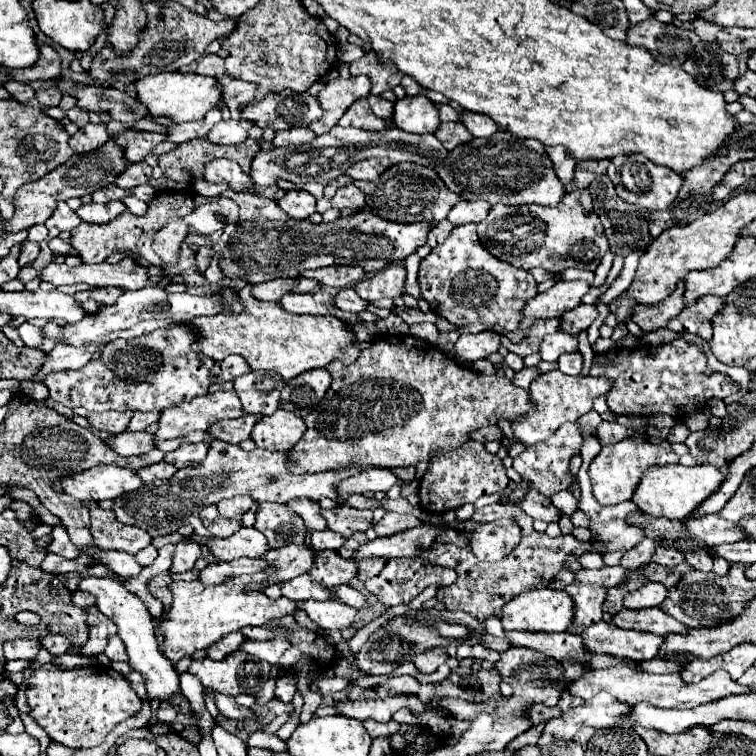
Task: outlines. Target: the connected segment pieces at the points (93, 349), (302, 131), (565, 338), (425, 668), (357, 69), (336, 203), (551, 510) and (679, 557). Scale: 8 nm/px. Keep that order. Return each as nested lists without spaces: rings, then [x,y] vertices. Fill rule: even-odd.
[[[58,342],[54,350],[48,354],[48,362],[44,362],[44,374],[34,376],[32,380],[44,380],[46,374],[56,372],[56,370],[72,370],[72,368],[82,368],[92,354],[96,354],[102,346],[66,346],[66,342]]]
[[[292,128],[292,130],[280,130],[276,132],[276,138],[272,142],[272,146],[276,148],[284,148],[284,146],[302,146],[308,144],[316,138],[316,134],[308,128]]]
[[[562,330],[554,332],[554,334],[548,334],[542,344],[540,344],[540,356],[542,360],[558,360],[562,354],[566,352],[574,352],[578,350],[578,334],[566,334]]]
[[[438,646],[438,648],[430,648],[430,650],[422,652],[422,654],[416,654],[412,662],[416,664],[416,668],[418,668],[420,672],[424,672],[424,674],[432,674],[440,664],[446,662],[446,658],[448,658],[446,650]]]
[[[366,52],[360,60],[350,64],[350,74],[360,76],[366,74],[372,80],[372,94],[382,94],[386,90],[392,90],[400,84],[402,74],[394,64],[382,64],[376,58],[376,52]]]
[[[354,184],[342,186],[342,188],[338,188],[336,196],[332,198],[332,206],[338,208],[338,210],[344,210],[344,208],[362,210],[362,208],[364,208],[364,194],[362,194],[362,190],[356,188]]]
[[[530,488],[530,494],[522,502],[516,502],[516,508],[520,508],[524,514],[532,516],[534,520],[544,520],[544,522],[556,522],[560,518],[560,510],[552,506],[550,498],[540,494],[538,490]]]
[[[660,548],[654,554],[654,562],[664,564],[664,566],[676,566],[676,564],[684,562],[684,554],[680,550],[674,550],[674,548]]]

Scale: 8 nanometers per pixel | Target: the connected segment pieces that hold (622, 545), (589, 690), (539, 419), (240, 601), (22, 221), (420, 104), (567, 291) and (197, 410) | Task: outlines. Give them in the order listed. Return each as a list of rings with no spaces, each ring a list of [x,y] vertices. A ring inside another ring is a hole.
[[[584,436],[584,438],[586,438],[586,442],[584,442],[586,446],[582,448],[582,454],[580,454],[584,462],[582,462],[582,468],[578,472],[578,480],[580,480],[580,486],[582,486],[582,500],[580,500],[578,506],[580,506],[580,510],[584,510],[590,516],[590,530],[592,530],[594,538],[602,542],[602,544],[598,544],[598,548],[602,550],[600,554],[614,552],[614,550],[630,550],[630,548],[634,548],[644,538],[644,534],[642,534],[642,526],[630,526],[630,522],[626,522],[626,518],[630,514],[636,514],[636,512],[638,514],[646,514],[646,512],[638,510],[638,506],[634,506],[634,502],[624,502],[624,504],[618,504],[618,506],[602,506],[602,504],[598,504],[598,500],[592,494],[592,486],[590,486],[590,478],[588,478],[588,464],[600,452],[602,446],[592,436]]]
[[[614,666],[614,668],[604,668],[604,670],[590,670],[586,674],[582,674],[572,686],[570,692],[574,696],[580,696],[584,700],[590,700],[592,696],[596,696],[600,690],[612,694],[614,698],[618,698],[624,704],[638,704],[638,702],[650,702],[658,708],[696,708],[700,704],[706,702],[716,702],[720,698],[728,698],[728,696],[736,696],[746,692],[746,686],[738,684],[736,680],[730,678],[730,674],[726,674],[726,670],[716,670],[710,676],[706,676],[704,680],[696,682],[696,684],[688,684],[682,682],[680,674],[648,674],[648,672],[634,672],[628,670],[624,666]]]
[[[552,370],[542,374],[540,378],[536,378],[530,386],[530,396],[536,402],[536,412],[528,414],[522,420],[512,422],[512,430],[514,436],[524,442],[526,446],[532,446],[536,442],[542,442],[546,438],[550,438],[564,422],[576,422],[580,416],[588,414],[592,410],[592,404],[598,396],[604,396],[610,392],[612,388],[612,380],[602,378],[594,378],[594,376],[568,376],[562,374],[560,370]]]
[[[256,572],[246,578],[232,578],[220,582],[218,586],[202,586],[196,582],[172,582],[174,604],[166,616],[158,622],[158,634],[164,636],[162,650],[170,660],[180,660],[186,654],[194,654],[196,648],[210,648],[214,642],[220,642],[222,636],[242,630],[246,626],[264,626],[282,616],[294,616],[302,602],[290,598],[268,598],[262,590],[248,592],[246,586],[262,584],[268,578],[266,572]]]
[[[110,138],[106,144],[102,144],[98,150],[92,150],[90,154],[74,154],[68,162],[58,166],[50,174],[42,176],[38,182],[24,184],[22,190],[16,192],[16,196],[14,196],[16,212],[14,212],[12,220],[4,220],[6,232],[20,232],[34,224],[44,224],[50,218],[50,214],[54,212],[54,206],[58,202],[66,202],[72,196],[82,198],[86,194],[92,194],[94,190],[100,190],[100,188],[116,182],[116,178],[118,178],[118,174],[122,174],[122,170],[126,170],[126,156],[124,156],[122,146],[118,146],[116,138]]]
[[[424,94],[406,96],[394,104],[394,124],[404,132],[430,134],[440,124],[438,108]]]
[[[584,280],[558,282],[554,288],[540,292],[524,306],[524,316],[534,318],[556,318],[574,306],[582,304],[582,296],[590,290],[590,284]]]
[[[234,390],[214,392],[164,410],[158,420],[160,428],[154,436],[156,440],[180,438],[194,430],[208,430],[212,424],[224,418],[238,418],[238,416],[242,416],[242,402],[238,402]]]

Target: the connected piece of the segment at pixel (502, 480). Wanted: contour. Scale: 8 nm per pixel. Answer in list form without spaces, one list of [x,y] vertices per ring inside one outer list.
[[[468,440],[458,450],[434,458],[434,466],[424,474],[418,496],[422,498],[422,508],[430,512],[448,512],[456,510],[468,502],[476,502],[484,494],[502,492],[508,486],[508,476],[502,460],[496,454],[490,454],[484,444]]]

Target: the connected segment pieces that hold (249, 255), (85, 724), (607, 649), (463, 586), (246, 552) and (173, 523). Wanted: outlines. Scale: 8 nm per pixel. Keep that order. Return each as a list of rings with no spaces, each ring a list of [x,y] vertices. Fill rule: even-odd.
[[[228,190],[228,196],[240,206],[240,220],[236,236],[228,236],[224,255],[212,245],[220,256],[220,268],[228,278],[244,278],[248,282],[266,282],[272,278],[294,278],[308,268],[322,268],[334,264],[362,266],[366,272],[378,272],[390,264],[400,264],[420,246],[426,244],[428,230],[436,222],[398,224],[386,222],[368,212],[358,212],[346,218],[338,218],[330,224],[312,224],[310,220],[294,220],[280,206],[264,196],[238,194]]]
[[[86,666],[86,668],[72,668],[72,670],[44,670],[38,668],[36,674],[28,680],[26,690],[28,704],[32,706],[30,716],[46,730],[46,734],[64,746],[70,748],[92,748],[100,746],[106,740],[106,734],[114,730],[120,722],[132,718],[140,712],[140,698],[136,690],[128,684],[128,680],[108,666]]]
[[[596,622],[590,628],[584,628],[580,634],[590,652],[614,654],[616,658],[634,658],[634,660],[652,660],[656,658],[664,636],[646,634],[640,630],[622,630],[614,622]]]
[[[514,510],[514,514],[518,516],[518,524],[522,528],[522,540],[500,562],[480,562],[468,546],[458,548],[454,544],[440,544],[440,542],[430,546],[430,550],[426,550],[426,554],[422,554],[422,558],[428,560],[430,564],[454,568],[458,572],[456,584],[446,586],[446,588],[438,588],[438,592],[436,592],[436,598],[446,606],[446,610],[468,612],[474,618],[478,618],[480,622],[484,622],[490,616],[500,616],[502,606],[506,602],[510,602],[514,596],[518,596],[520,592],[526,592],[530,588],[547,587],[554,576],[562,570],[568,556],[580,558],[584,552],[596,552],[598,550],[596,548],[598,542],[594,538],[584,540],[584,542],[574,538],[572,534],[566,534],[566,536],[560,536],[560,538],[548,538],[546,534],[536,532],[532,528],[530,518],[522,516],[520,510]]]
[[[254,526],[250,528],[240,528],[236,534],[232,534],[230,538],[212,538],[212,540],[206,540],[206,538],[200,538],[200,536],[192,536],[188,540],[196,540],[196,542],[202,542],[210,548],[210,552],[222,560],[222,562],[230,562],[230,560],[236,560],[236,558],[258,558],[258,556],[264,556],[266,550],[268,550],[268,542],[266,542],[266,536],[256,530]]]
[[[212,442],[204,462],[178,470],[170,480],[156,480],[152,484],[146,484],[140,492],[116,498],[114,512],[120,522],[146,528],[146,532],[152,538],[156,538],[176,532],[182,524],[186,524],[188,514],[196,514],[196,510],[208,504],[218,504],[220,500],[238,494],[246,494],[256,502],[276,502],[276,504],[286,504],[294,498],[310,498],[318,502],[320,498],[326,496],[336,504],[342,504],[342,498],[338,498],[338,490],[334,490],[334,486],[342,478],[360,472],[360,466],[344,466],[342,470],[290,474],[290,470],[286,470],[286,462],[290,462],[290,452],[268,452],[262,448],[246,452],[234,444]]]

